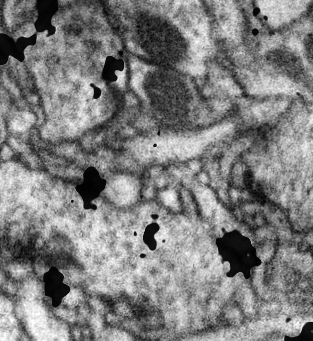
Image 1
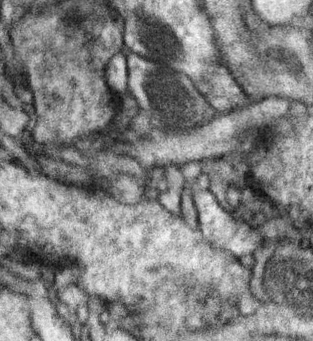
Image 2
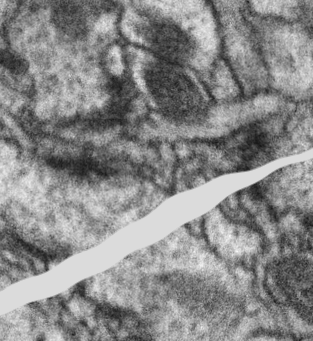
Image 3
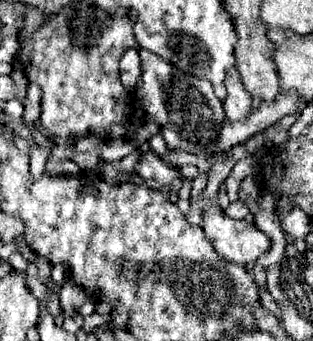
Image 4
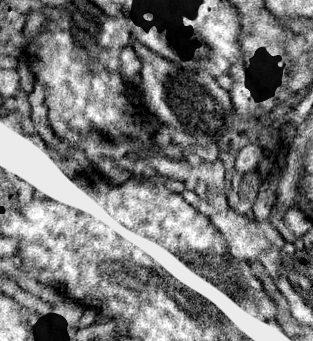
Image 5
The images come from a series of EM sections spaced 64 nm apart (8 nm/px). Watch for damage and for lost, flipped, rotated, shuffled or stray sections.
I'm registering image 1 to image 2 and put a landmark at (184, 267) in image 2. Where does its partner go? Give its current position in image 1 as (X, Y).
(185, 265)

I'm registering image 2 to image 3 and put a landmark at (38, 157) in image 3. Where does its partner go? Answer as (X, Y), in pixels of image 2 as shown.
(45, 177)

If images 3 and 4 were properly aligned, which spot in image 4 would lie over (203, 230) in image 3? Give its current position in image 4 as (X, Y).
(198, 220)

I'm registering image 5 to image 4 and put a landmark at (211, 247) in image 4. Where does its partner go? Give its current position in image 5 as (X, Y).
(216, 239)

